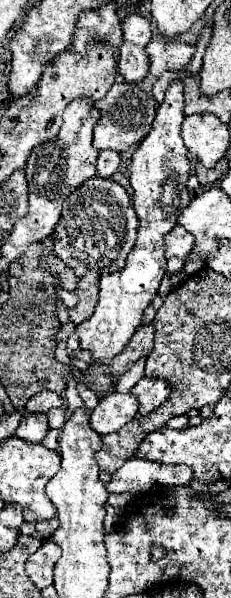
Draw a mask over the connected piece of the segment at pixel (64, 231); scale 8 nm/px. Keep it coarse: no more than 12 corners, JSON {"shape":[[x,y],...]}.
{"shape":[[92,177],[64,201],[52,255],[78,277],[74,325],[138,231],[122,185]]}

